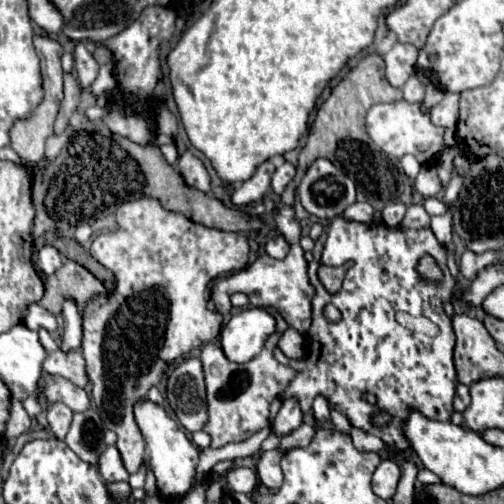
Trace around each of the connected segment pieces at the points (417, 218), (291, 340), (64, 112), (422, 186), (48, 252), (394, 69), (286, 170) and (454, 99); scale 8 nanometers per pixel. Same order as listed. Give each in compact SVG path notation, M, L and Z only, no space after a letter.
M412 204L400 226L402 228L428 228L430 226L430 216L426 214L422 204Z
M288 326L288 328L284 330L278 346L280 346L280 350L282 350L286 356L290 356L290 358L300 358L300 356L304 356L306 338L304 338L296 328Z
M64 74L64 102L56 118L56 126L54 126L56 134L64 132L64 128L68 126L68 118L78 108L78 102L80 102L80 84L72 74Z
M424 164L420 168L420 174L416 176L416 190L422 194L422 196L436 196L440 190L442 190L442 184L440 184L440 178L436 174L436 166L428 166Z
M44 246L40 252L38 252L38 266L50 276L54 274L60 266L62 266L62 256L60 252L54 248L54 246Z
M396 44L390 52L386 52L384 62L386 62L386 80L394 88L402 88L408 76L416 72L416 48L412 44Z
M284 162L282 166L278 166L276 172L274 172L274 176L272 176L272 188L274 188L274 192L282 194L284 188L286 188L286 184L294 178L294 174L296 174L296 170L294 170L294 166L290 162Z
M450 94L446 98L442 98L442 102L434 108L434 114L430 116L434 126L442 126L442 128L454 128L456 120L458 120L458 94Z

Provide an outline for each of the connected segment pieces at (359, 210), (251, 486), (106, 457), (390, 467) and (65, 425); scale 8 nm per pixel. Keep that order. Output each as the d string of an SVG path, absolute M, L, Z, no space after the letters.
M356 202L352 208L348 208L348 212L344 212L344 216L348 220L356 220L356 222L372 222L372 216L374 216L374 208L368 204L368 202Z
M234 468L230 474L228 474L228 486L234 490L234 492L242 492L242 494L254 494L256 492L256 486L258 486L258 476L254 470L250 468Z
M108 446L102 456L100 456L100 476L106 482L114 482L114 480L128 480L128 472L122 464L120 452L116 446Z
M382 460L380 466L376 468L374 476L372 476L372 490L380 498L388 500L388 498L392 498L396 494L396 486L398 486L400 476L402 476L402 472L400 472L398 462L394 462L394 460Z
M54 402L48 410L48 424L50 424L50 430L52 434L58 438L58 440L64 440L64 436L68 434L68 428L70 428L70 422L72 422L72 410L60 402Z

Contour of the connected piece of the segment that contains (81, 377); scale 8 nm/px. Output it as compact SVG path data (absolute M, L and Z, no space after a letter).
M40 330L38 334L40 334L40 342L44 344L44 348L48 348L48 358L44 362L44 370L52 376L66 378L66 380L70 380L72 384L76 384L80 388L86 386L88 376L86 376L82 354L78 350L62 352L46 330Z

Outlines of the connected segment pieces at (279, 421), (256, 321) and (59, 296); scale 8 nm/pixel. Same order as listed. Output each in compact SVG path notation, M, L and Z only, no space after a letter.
M288 398L284 400L280 412L274 416L274 420L270 422L270 432L276 436L286 436L292 430L296 430L302 424L302 412L300 406L296 404L296 400Z
M242 308L232 314L220 334L222 352L230 362L244 364L260 354L266 338L276 330L276 320L264 308Z
M68 260L54 276L46 282L46 292L40 300L40 306L50 310L52 314L62 312L62 302L72 298L82 312L86 302L98 294L106 294L102 282L92 276L84 266Z

